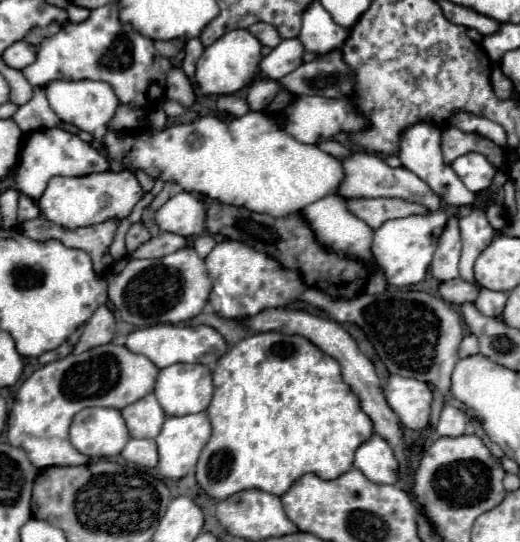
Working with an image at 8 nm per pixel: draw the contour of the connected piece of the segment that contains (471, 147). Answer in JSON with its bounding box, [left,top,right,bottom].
[442,126,504,166]

